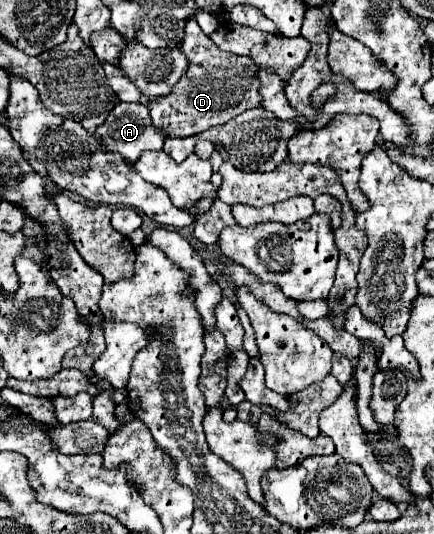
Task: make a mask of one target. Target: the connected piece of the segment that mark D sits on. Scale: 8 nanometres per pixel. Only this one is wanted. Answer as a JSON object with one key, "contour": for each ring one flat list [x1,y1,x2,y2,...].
{"contour":[[195,20,185,26,185,40,181,50,189,62,187,74,175,84,169,96,149,102,153,124,159,126,169,138,187,138,205,132,207,128,221,126,249,108,261,106,259,98,259,68,247,56,235,56,219,50,199,28]]}

